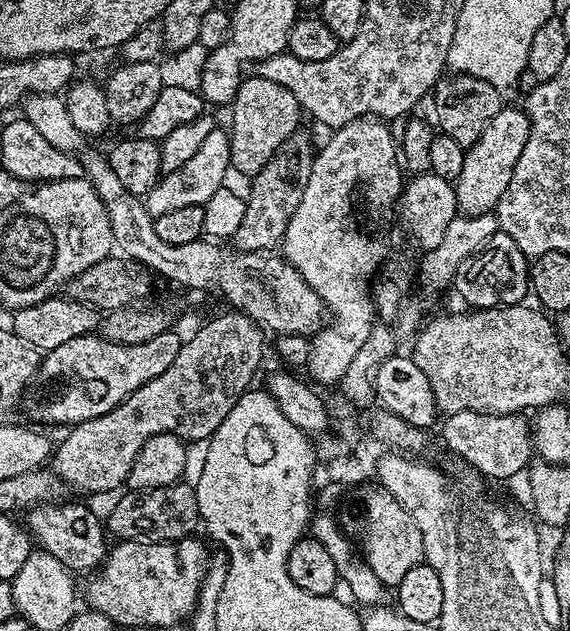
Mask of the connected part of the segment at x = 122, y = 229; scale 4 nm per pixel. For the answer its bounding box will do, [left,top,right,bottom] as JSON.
[23,93,172,267]

